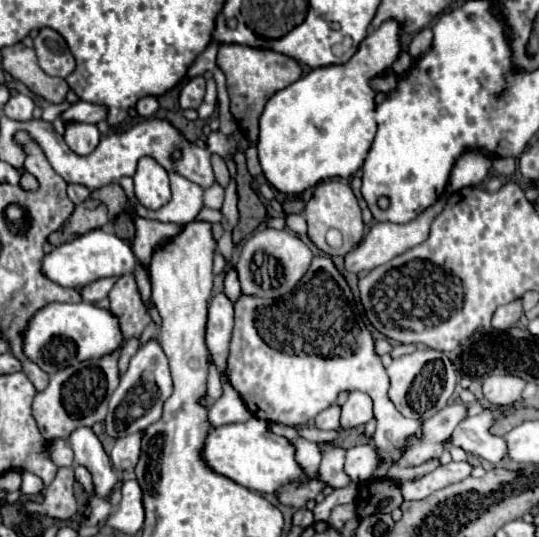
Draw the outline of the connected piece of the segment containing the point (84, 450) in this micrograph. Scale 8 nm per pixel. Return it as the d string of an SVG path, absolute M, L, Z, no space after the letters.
M78 427L76 431L72 431L68 443L74 451L74 463L86 467L92 473L96 495L108 497L118 481L118 473L112 471L110 457L106 455L96 433L90 427Z

